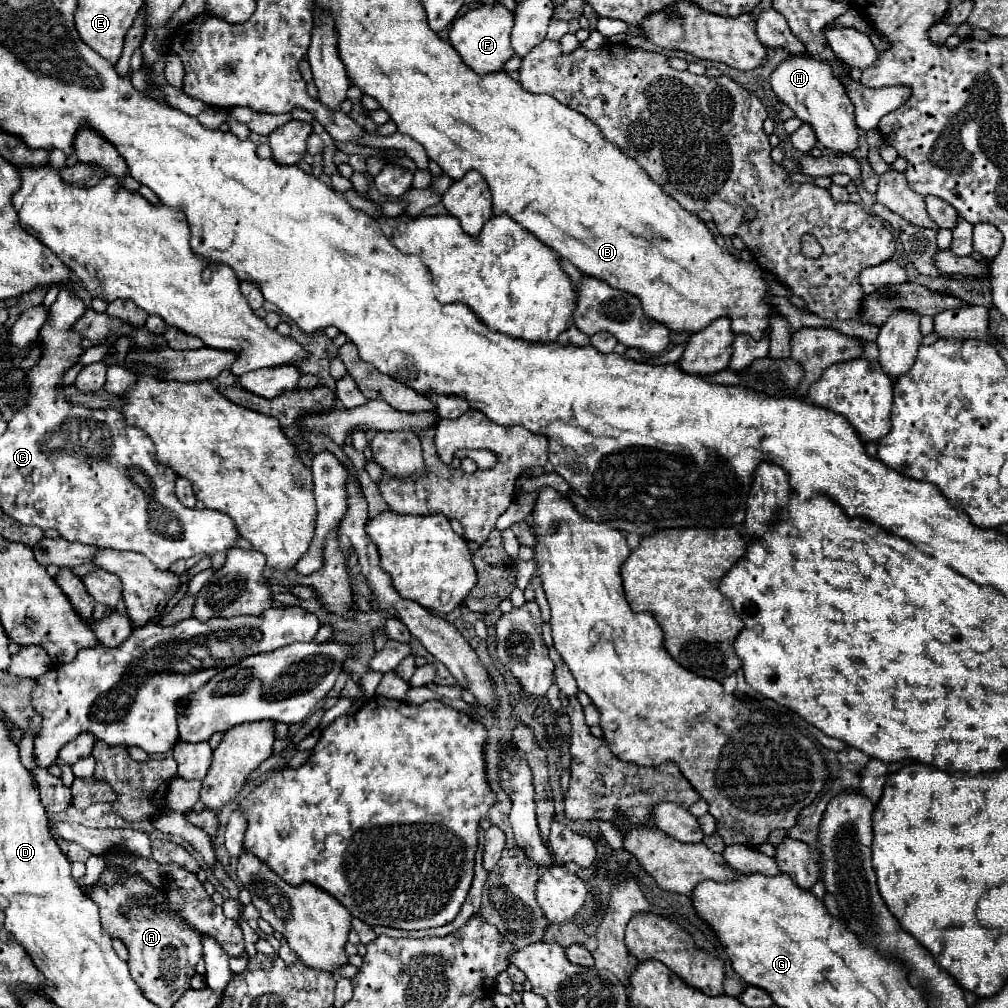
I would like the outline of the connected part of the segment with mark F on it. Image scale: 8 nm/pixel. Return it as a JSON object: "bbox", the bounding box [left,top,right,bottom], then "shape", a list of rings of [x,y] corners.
{"bbox":[450,3,514,75],"shape":[[[500,3],[494,5],[480,5],[470,9],[462,17],[458,17],[450,27],[450,45],[460,53],[462,61],[478,75],[496,73],[504,67],[504,63],[514,55],[510,45],[510,31],[512,31],[514,15]]]}

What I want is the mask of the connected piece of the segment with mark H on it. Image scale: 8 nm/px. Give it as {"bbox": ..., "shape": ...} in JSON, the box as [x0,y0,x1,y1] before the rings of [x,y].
{"bbox":[770,55,858,155],"shape":[[[810,55],[788,57],[784,63],[776,67],[776,71],[770,77],[770,83],[778,99],[786,103],[796,113],[798,119],[802,119],[814,129],[816,139],[826,149],[850,155],[858,147],[858,127],[856,127],[854,105],[850,103],[842,83],[832,75],[832,69],[826,61],[818,61]]]}

